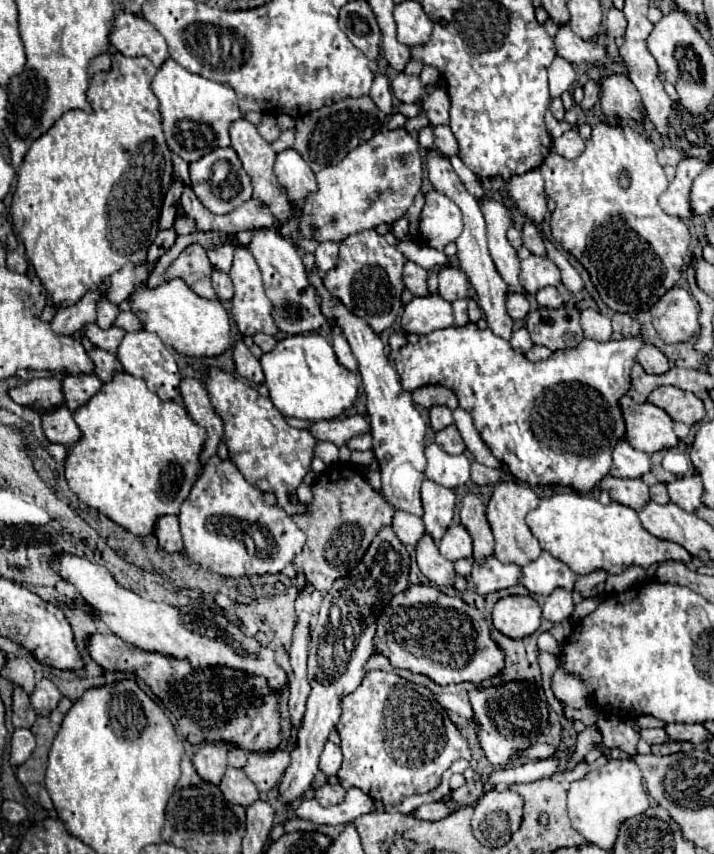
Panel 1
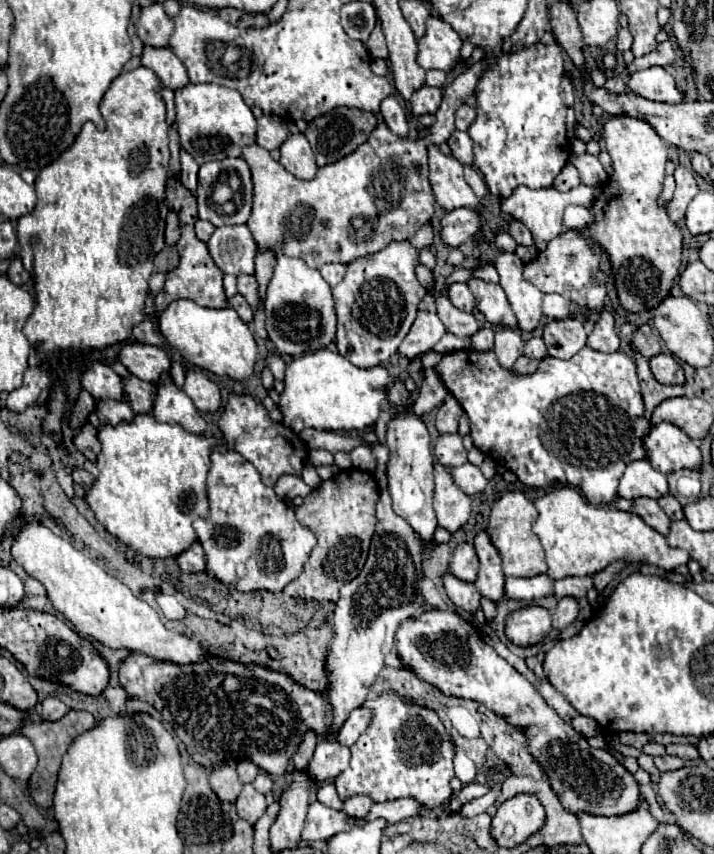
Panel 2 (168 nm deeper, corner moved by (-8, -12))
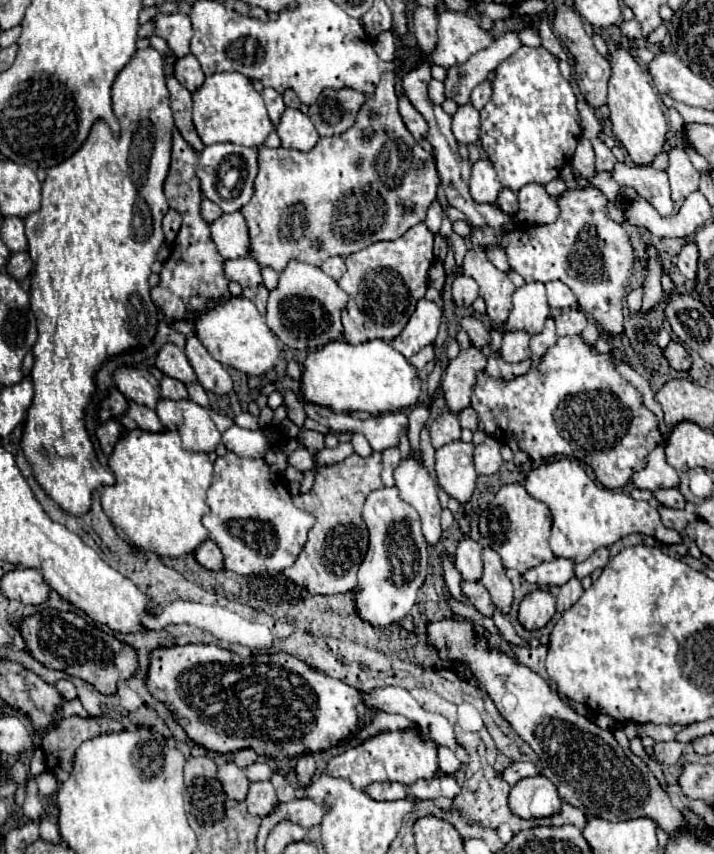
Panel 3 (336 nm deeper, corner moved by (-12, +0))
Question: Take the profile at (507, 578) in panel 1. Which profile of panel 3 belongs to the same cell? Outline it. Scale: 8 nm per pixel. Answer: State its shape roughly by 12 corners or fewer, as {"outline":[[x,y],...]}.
{"outline":[[571,559],[525,571],[525,581],[559,587],[573,577]]}

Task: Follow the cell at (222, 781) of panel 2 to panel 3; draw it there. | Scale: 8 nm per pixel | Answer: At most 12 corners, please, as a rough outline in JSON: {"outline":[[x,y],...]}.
{"outline":[[233,761],[217,767],[229,799],[245,799],[249,779]]}

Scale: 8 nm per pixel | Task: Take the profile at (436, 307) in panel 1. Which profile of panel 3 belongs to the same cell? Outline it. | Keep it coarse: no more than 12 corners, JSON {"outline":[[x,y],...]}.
{"outline":[[421,299],[391,347],[411,357],[433,345],[443,313]]}

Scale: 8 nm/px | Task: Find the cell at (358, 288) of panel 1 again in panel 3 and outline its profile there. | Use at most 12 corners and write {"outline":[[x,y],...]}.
{"outline":[[433,233],[347,257],[343,335],[399,337],[427,291]]}

